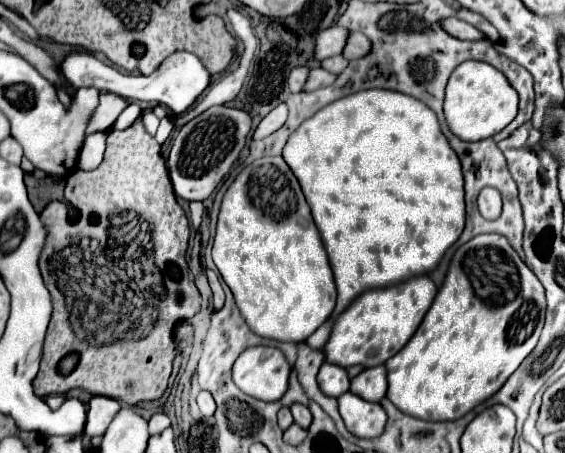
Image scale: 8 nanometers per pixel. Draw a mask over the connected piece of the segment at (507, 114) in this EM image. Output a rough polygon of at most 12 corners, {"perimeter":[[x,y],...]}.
{"perimeter":[[483,61],[451,73],[445,119],[481,141],[517,115],[517,91]]}

